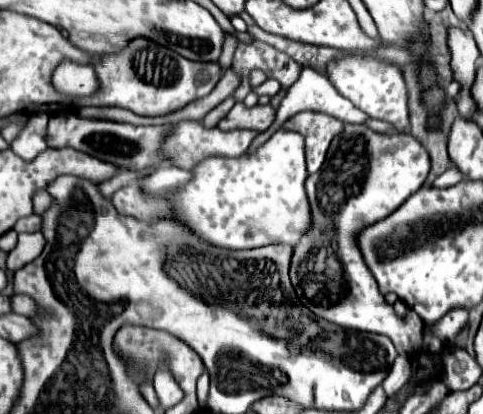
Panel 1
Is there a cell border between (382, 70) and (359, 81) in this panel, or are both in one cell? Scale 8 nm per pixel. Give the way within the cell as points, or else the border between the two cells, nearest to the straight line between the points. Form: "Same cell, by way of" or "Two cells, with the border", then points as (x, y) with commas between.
Same cell, by way of (369, 77)

